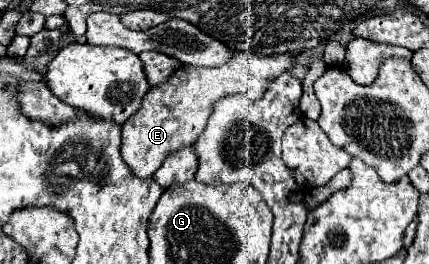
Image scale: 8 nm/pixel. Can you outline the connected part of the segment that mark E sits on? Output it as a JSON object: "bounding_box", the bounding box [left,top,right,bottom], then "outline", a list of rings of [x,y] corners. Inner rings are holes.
{"bounding_box":[122,52,298,178],"outline":[[[236,52],[230,62],[218,68],[196,68],[196,66],[178,68],[172,74],[172,78],[168,78],[168,82],[150,88],[148,94],[142,98],[140,110],[122,124],[124,162],[130,166],[134,176],[152,178],[152,174],[162,166],[162,162],[170,154],[186,146],[192,146],[192,142],[200,136],[200,130],[204,130],[216,100],[236,92],[244,94],[248,90],[252,90],[254,98],[262,98],[268,82],[292,70],[292,66],[296,64],[296,56],[298,52],[272,54],[272,56]]]}

